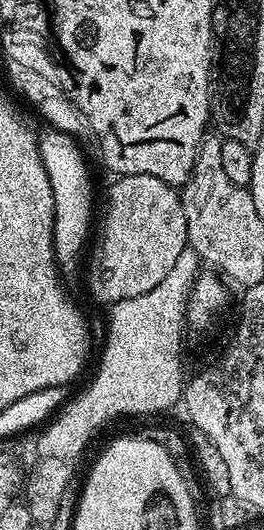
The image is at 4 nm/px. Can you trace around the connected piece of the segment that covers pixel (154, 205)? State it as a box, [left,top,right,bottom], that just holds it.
[83,173,189,307]

